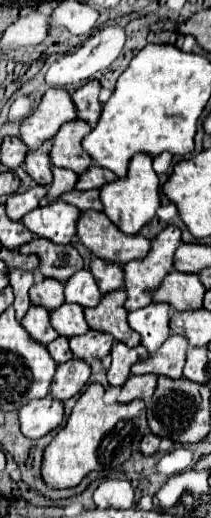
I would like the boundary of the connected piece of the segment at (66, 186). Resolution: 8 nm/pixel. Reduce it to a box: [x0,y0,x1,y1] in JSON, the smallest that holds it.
[48,166,76,202]

